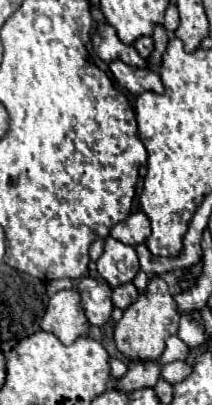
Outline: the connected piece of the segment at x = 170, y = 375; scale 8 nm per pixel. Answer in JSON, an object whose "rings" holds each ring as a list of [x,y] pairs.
{"rings":[[[175,360],[171,364],[165,364],[161,376],[169,384],[177,384],[177,382],[185,380],[185,376],[189,376],[189,364],[185,364],[185,360]]]}

